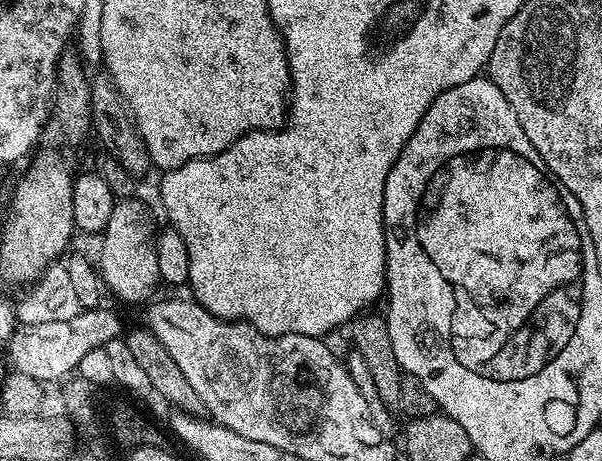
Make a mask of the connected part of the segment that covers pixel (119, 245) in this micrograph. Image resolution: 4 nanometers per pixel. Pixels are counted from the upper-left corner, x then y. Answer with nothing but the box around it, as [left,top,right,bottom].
[97,196,160,303]

